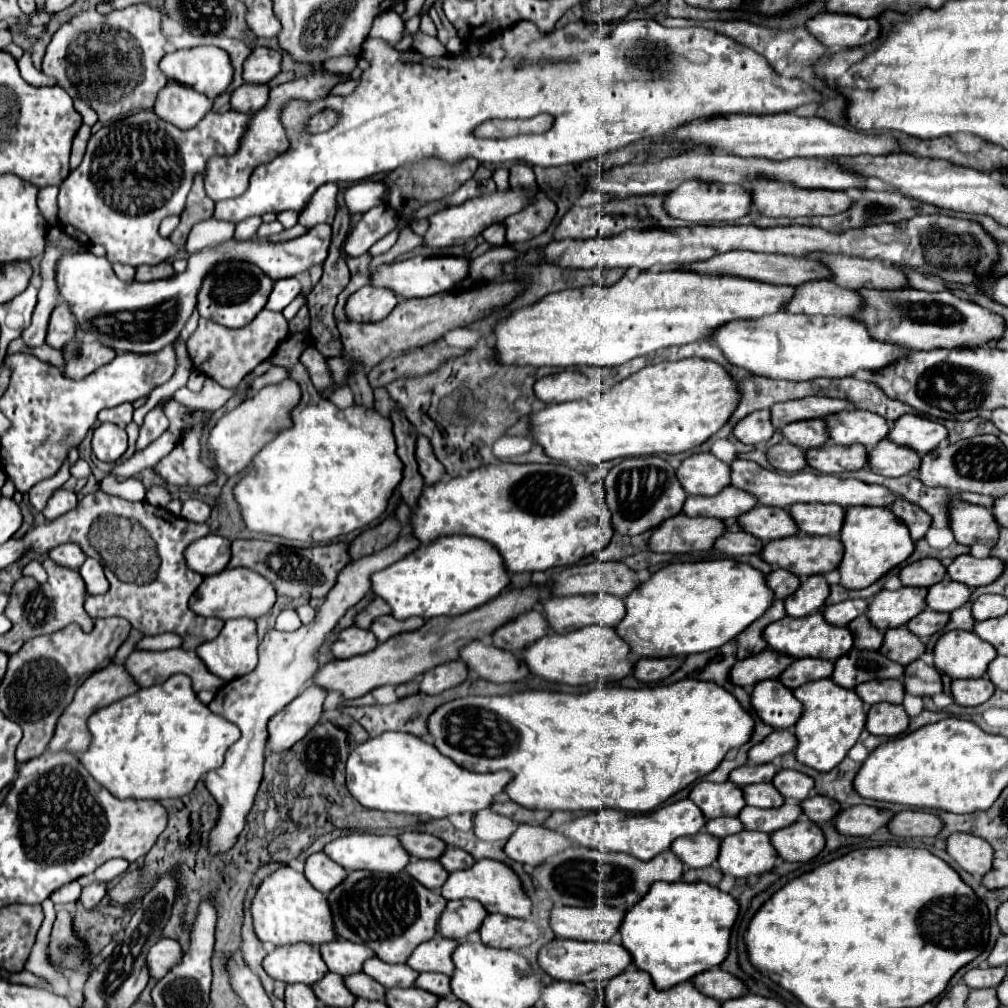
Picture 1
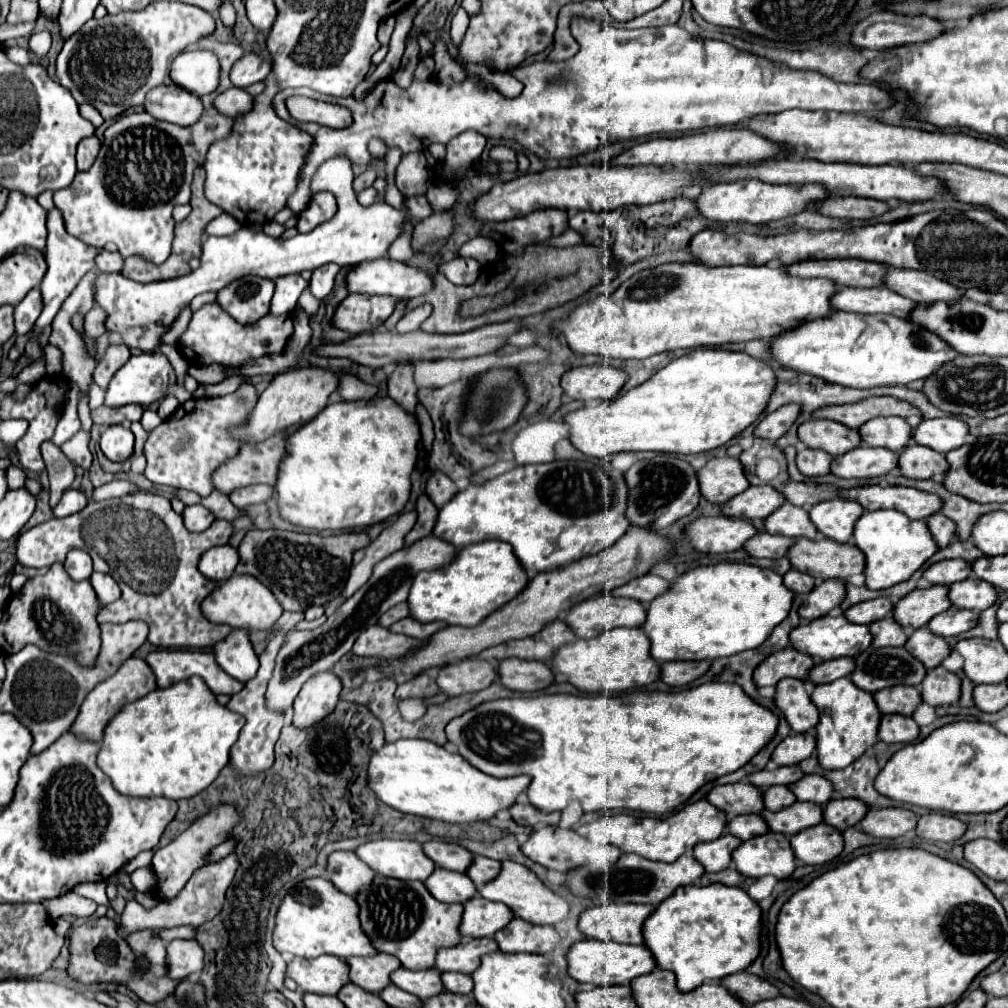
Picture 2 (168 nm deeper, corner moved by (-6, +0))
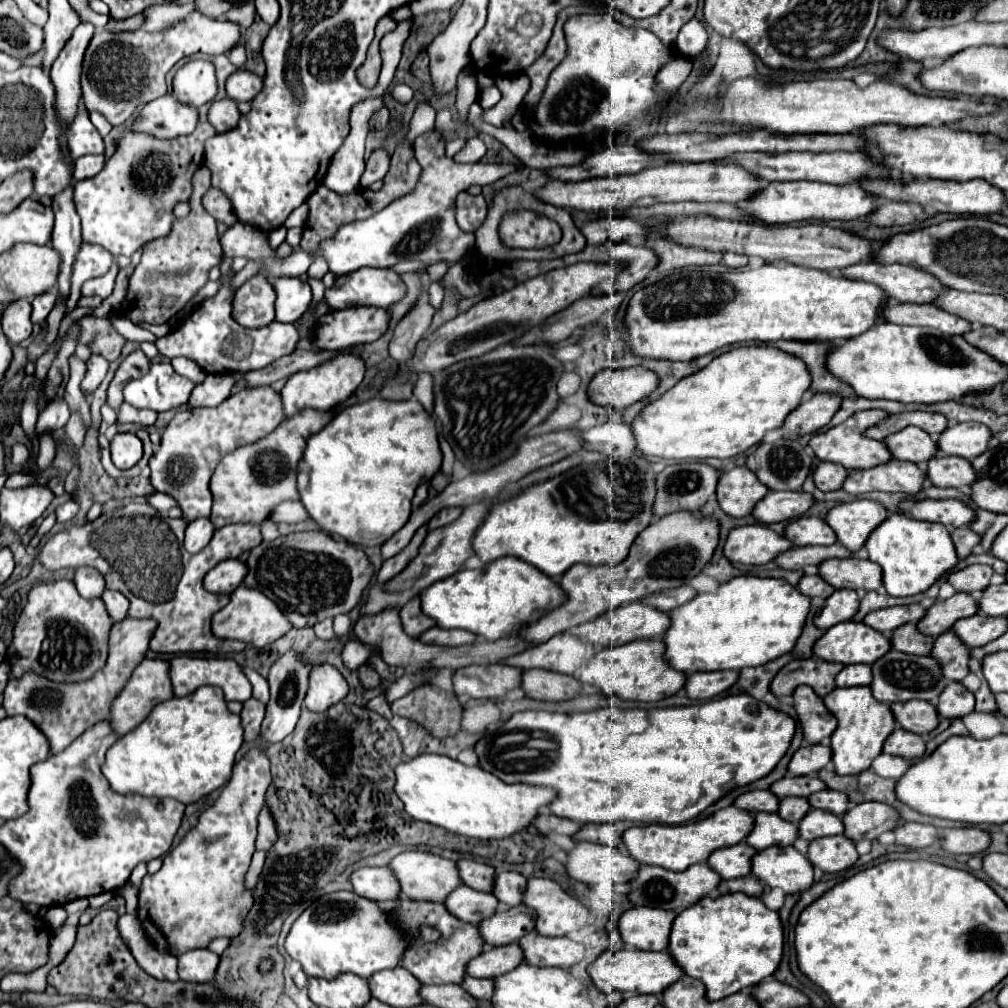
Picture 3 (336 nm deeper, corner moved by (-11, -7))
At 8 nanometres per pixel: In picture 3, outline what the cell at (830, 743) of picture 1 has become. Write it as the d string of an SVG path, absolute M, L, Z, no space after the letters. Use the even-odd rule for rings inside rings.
M843 687L833 689L823 697L825 707L837 717L839 725L831 735L833 763L839 775L855 775L871 767L873 759L881 753L887 735L895 729L895 717L889 705L873 699L869 687Z

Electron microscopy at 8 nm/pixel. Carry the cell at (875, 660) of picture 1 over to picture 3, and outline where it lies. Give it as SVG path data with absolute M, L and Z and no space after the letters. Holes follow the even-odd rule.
M891 649L881 659L877 659L871 665L871 669L873 669L873 681L869 687L873 691L873 697L881 703L895 703L895 701L909 701L909 699L925 699L929 703L935 703L939 693L945 687L945 677L941 673L941 667L931 657L907 655Z

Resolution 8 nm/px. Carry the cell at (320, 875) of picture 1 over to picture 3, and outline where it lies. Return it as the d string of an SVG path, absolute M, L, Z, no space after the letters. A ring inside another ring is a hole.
M359 867L351 873L349 881L357 895L377 903L399 897L399 883L387 867Z

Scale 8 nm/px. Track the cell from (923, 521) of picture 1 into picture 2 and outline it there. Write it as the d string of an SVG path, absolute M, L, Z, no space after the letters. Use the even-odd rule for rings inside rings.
M942 512L940 514L932 514L932 518L928 518L926 522L928 522L928 528L930 528L932 536L936 538L938 546L940 548L950 546L952 538L956 534L956 524L950 518L946 518Z

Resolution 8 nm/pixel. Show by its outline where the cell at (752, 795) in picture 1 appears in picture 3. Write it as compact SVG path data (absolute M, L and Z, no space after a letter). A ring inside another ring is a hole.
M785 797L779 801L779 817L791 823L801 821L801 817L805 817L805 813L809 811L809 803L803 797Z

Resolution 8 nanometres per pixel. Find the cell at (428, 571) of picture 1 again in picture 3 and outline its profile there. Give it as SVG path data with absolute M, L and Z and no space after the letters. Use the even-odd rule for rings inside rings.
M501 557L481 569L461 569L433 583L421 593L421 609L443 629L465 629L483 639L497 641L511 635L543 611L561 605L563 589L537 567L517 559Z

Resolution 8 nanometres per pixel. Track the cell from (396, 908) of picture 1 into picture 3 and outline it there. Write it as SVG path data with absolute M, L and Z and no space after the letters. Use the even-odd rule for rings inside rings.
M399 897L393 909L387 913L389 921L401 931L407 939L405 953L401 955L401 965L409 969L423 985L441 985L441 983L461 983L465 975L465 965L469 959L477 957L483 951L483 939L475 925L453 917L445 905L433 901L413 901ZM421 927L433 927L441 933L437 941L425 941L421 937Z

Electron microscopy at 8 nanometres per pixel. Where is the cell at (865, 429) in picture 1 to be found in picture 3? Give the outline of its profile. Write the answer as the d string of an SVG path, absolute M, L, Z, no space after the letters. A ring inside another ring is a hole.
M905 427L883 439L885 447L895 459L911 461L911 463L925 463L937 455L937 443L917 427Z

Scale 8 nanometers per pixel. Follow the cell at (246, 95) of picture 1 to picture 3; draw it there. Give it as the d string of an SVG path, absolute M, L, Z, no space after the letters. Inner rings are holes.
M229 97L223 101L215 101L209 109L209 123L217 129L217 133L227 133L229 129L237 127L239 119L241 111L237 103L233 103Z

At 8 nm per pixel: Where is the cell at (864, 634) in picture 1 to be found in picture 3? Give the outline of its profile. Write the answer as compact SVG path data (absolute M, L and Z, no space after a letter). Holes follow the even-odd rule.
M913 623L901 625L891 633L891 647L909 655L929 655L933 641L933 637L921 635Z

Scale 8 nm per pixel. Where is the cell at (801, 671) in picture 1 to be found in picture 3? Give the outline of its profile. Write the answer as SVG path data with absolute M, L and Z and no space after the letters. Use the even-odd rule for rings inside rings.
M847 665L837 675L837 687L851 687L851 685L869 685L871 683L871 667L869 665Z

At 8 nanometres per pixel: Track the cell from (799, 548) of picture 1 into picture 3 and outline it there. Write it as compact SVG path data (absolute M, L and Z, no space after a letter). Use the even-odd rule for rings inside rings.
M825 559L823 565L817 569L819 575L835 589L875 591L881 585L881 567L869 559Z

